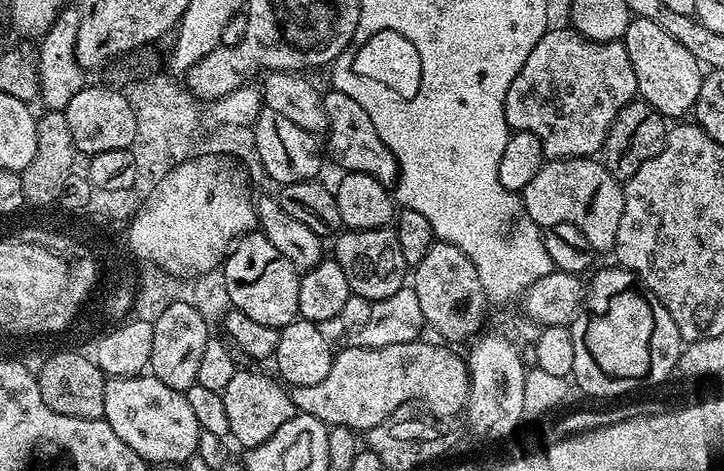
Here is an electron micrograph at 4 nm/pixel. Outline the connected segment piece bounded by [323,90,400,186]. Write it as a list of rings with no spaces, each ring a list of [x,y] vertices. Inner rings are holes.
[[[335,90],[323,93],[324,109],[328,126],[326,137],[326,148],[332,151],[332,156],[341,164],[344,172],[361,172],[378,178],[386,186],[395,185],[400,175],[400,163],[394,158],[392,151],[378,138],[378,130],[374,130],[374,122],[370,122],[370,114],[350,98],[350,94],[342,94]]]

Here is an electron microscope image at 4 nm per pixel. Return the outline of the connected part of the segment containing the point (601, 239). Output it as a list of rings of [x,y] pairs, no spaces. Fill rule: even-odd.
[[[549,159],[538,174],[534,174],[530,186],[524,188],[522,199],[524,212],[533,225],[546,229],[555,224],[573,224],[586,234],[588,247],[597,253],[615,249],[624,209],[624,189],[599,159]]]

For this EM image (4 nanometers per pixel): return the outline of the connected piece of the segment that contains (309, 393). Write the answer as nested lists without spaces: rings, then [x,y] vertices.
[[[417,339],[414,341],[408,341],[408,343],[398,343],[398,344],[388,344],[382,347],[368,347],[366,345],[352,344],[350,348],[346,348],[342,351],[340,349],[335,353],[333,357],[331,368],[328,374],[321,382],[313,386],[302,386],[302,387],[291,387],[289,389],[289,396],[292,400],[292,404],[295,405],[299,413],[304,412],[310,414],[312,417],[318,418],[324,424],[329,427],[334,426],[347,426],[355,432],[367,432],[374,426],[381,424],[390,413],[393,413],[395,409],[400,407],[405,407],[410,404],[412,400],[420,400],[427,407],[427,413],[433,415],[437,419],[453,419],[459,411],[463,411],[463,408],[467,405],[468,394],[469,394],[469,372],[467,361],[462,357],[458,356],[456,353],[452,352],[450,349],[446,348],[447,345],[432,344],[430,342],[424,342],[423,339]]]

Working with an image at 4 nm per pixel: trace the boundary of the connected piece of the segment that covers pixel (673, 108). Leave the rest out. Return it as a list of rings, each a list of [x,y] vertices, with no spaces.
[[[637,16],[629,19],[628,28],[624,32],[622,42],[626,46],[626,54],[630,54],[630,66],[634,66],[634,78],[639,99],[645,100],[654,110],[658,110],[666,118],[684,118],[696,107],[698,90],[702,90],[702,82],[706,75],[700,60],[682,46],[672,35],[666,34],[656,23]]]

